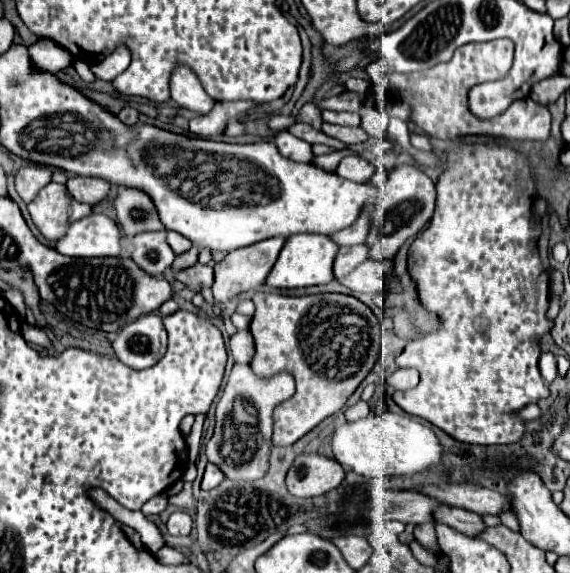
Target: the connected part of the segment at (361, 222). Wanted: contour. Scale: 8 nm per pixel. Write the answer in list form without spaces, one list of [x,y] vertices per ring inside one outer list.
[[[368,206],[364,210],[364,214],[346,230],[342,232],[334,232],[330,234],[334,238],[334,242],[338,242],[338,246],[354,246],[354,244],[364,244],[366,234],[368,234],[368,226],[370,226],[370,216],[374,212],[376,206]]]

